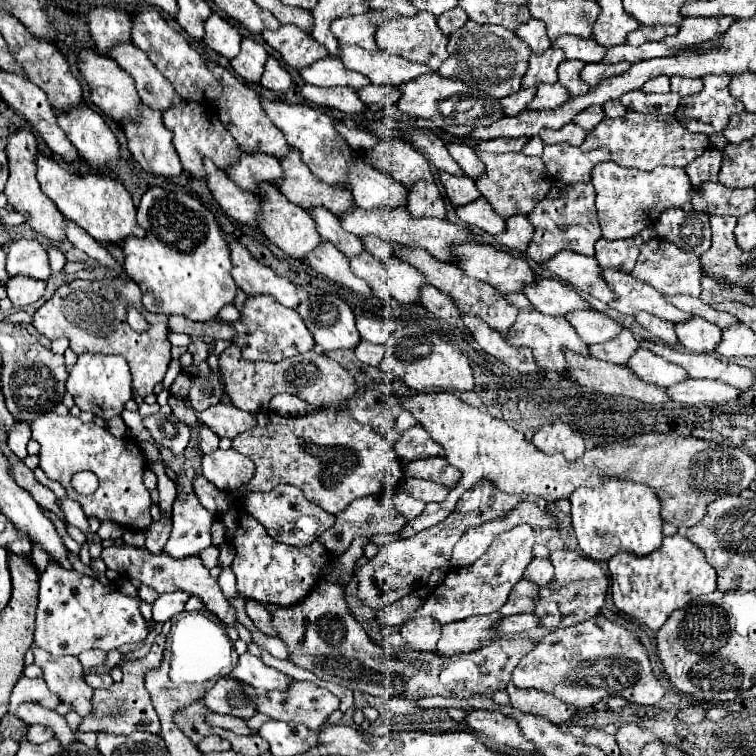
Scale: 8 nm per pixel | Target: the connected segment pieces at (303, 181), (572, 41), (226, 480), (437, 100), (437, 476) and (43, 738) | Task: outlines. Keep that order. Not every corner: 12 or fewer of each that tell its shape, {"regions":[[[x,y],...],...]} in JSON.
{"regions":[[[291,148],[281,160],[279,190],[305,210],[335,216],[353,210],[353,196],[319,180]],[[559,36],[551,48],[565,52],[565,58],[599,62],[605,48],[595,40]],[[229,448],[203,456],[203,476],[223,492],[251,482],[255,464]],[[423,74],[399,86],[397,108],[431,118],[439,104],[463,96],[467,84]],[[445,458],[407,464],[405,476],[453,486],[461,478]],[[41,726],[27,730],[27,740],[31,744],[41,744],[53,738],[53,732]]]}

